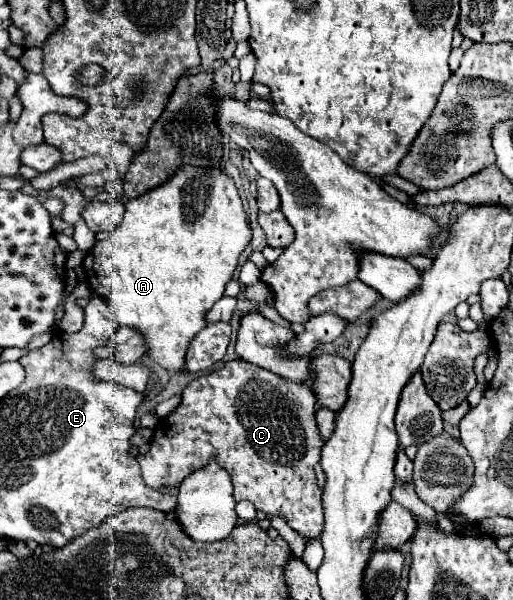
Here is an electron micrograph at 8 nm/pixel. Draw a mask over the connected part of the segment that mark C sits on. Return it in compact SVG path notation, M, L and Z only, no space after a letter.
M233 359L215 373L191 381L183 391L179 407L167 417L159 419L149 453L137 455L143 481L153 491L161 491L165 487L177 489L187 475L215 459L231 473L235 501L247 499L257 507L257 511L263 511L269 517L283 515L289 527L293 527L303 537L317 537L323 531L323 491L315 483L313 467L321 459L323 439L315 423L315 401L317 399L309 387L293 385L249 361Z

